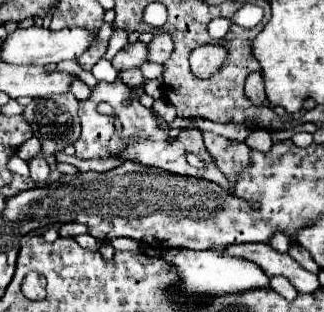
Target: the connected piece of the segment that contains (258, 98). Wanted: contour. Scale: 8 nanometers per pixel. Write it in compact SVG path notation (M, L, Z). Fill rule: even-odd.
M260 71L248 75L244 91L246 91L246 97L248 97L254 105L264 105L264 101L266 101L268 97L266 97L266 93L264 93L264 77L262 77Z

